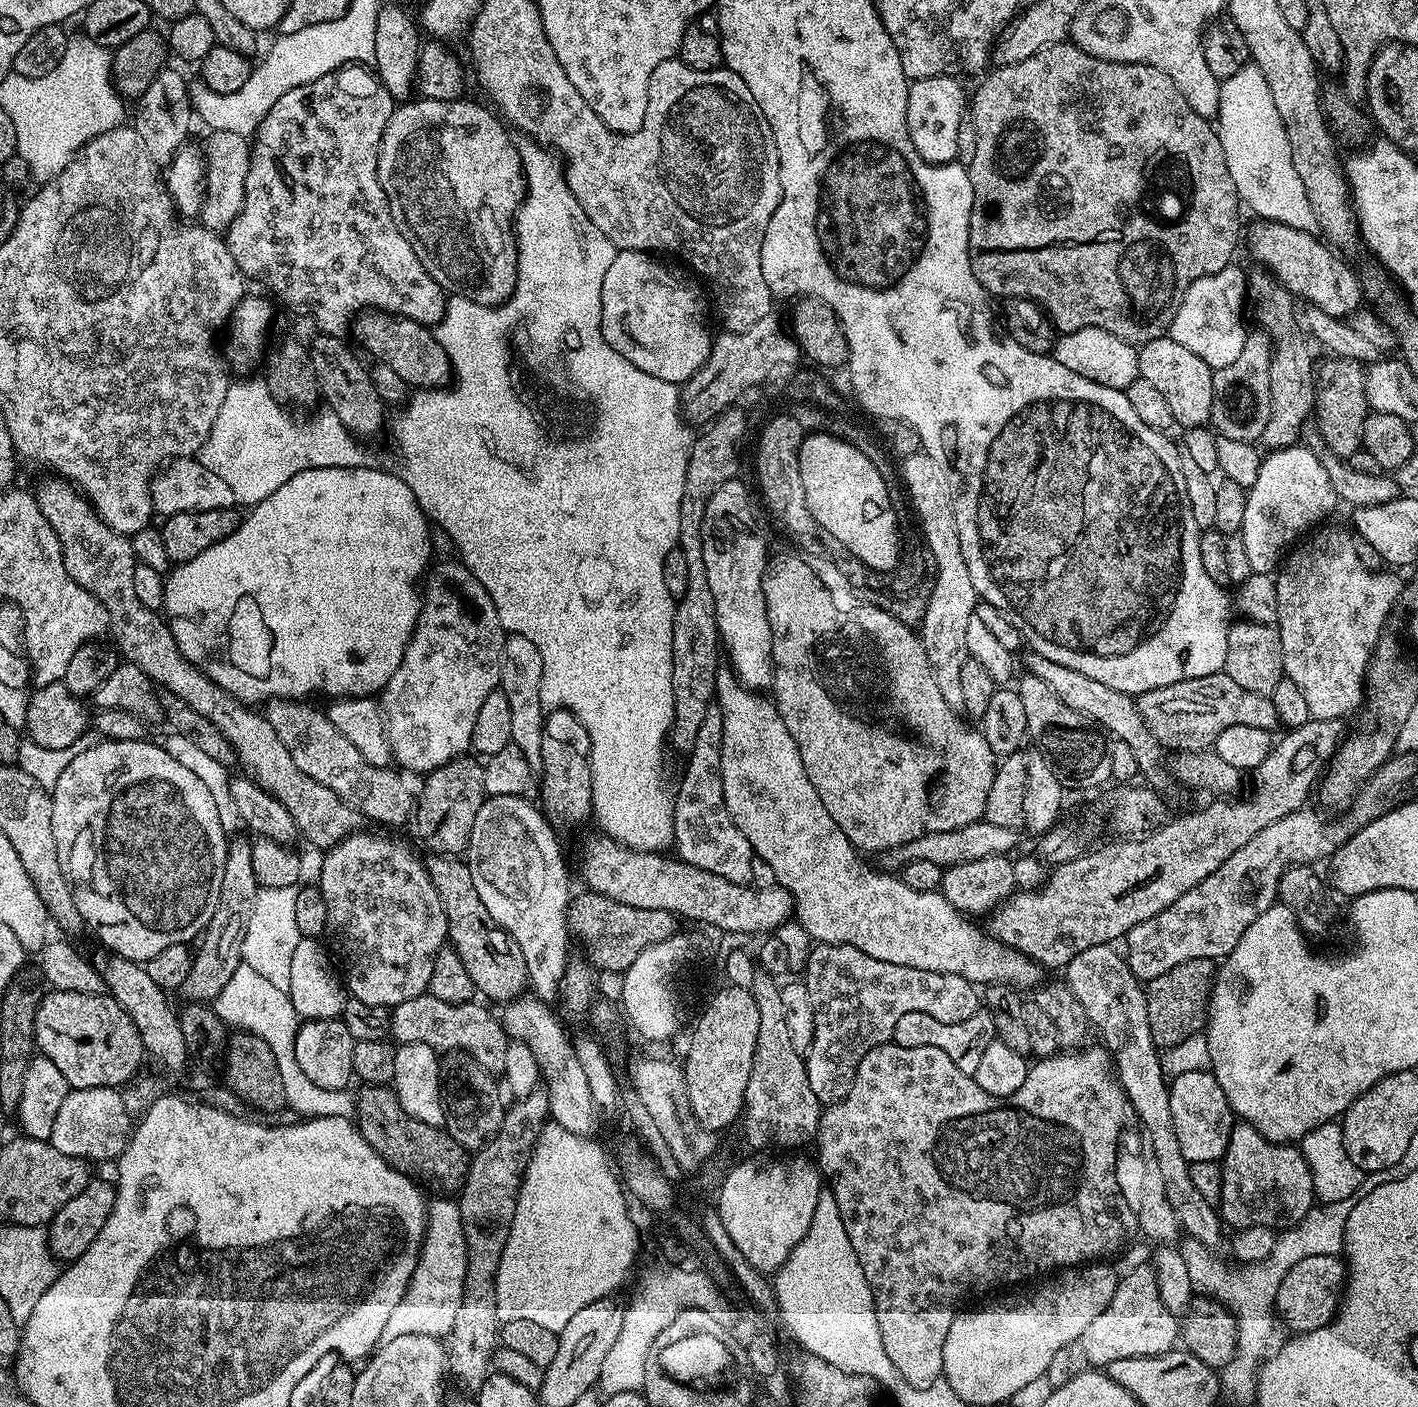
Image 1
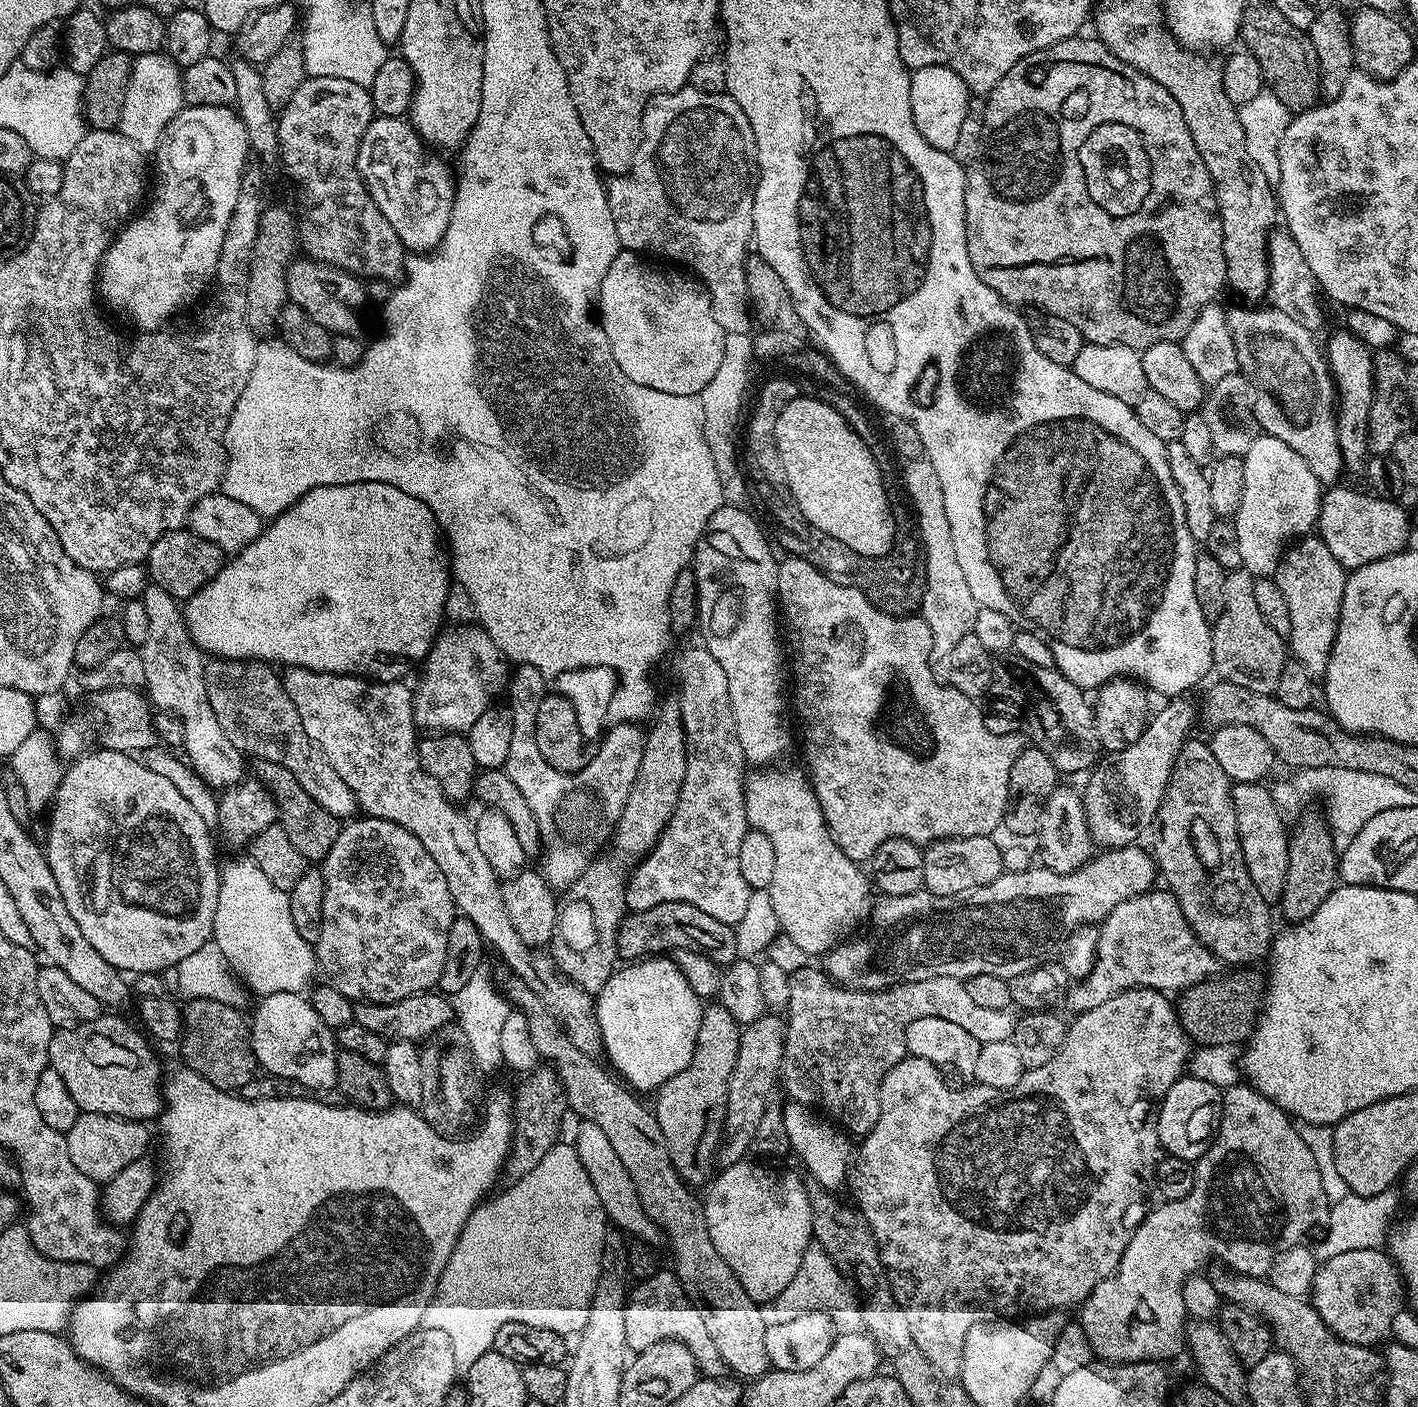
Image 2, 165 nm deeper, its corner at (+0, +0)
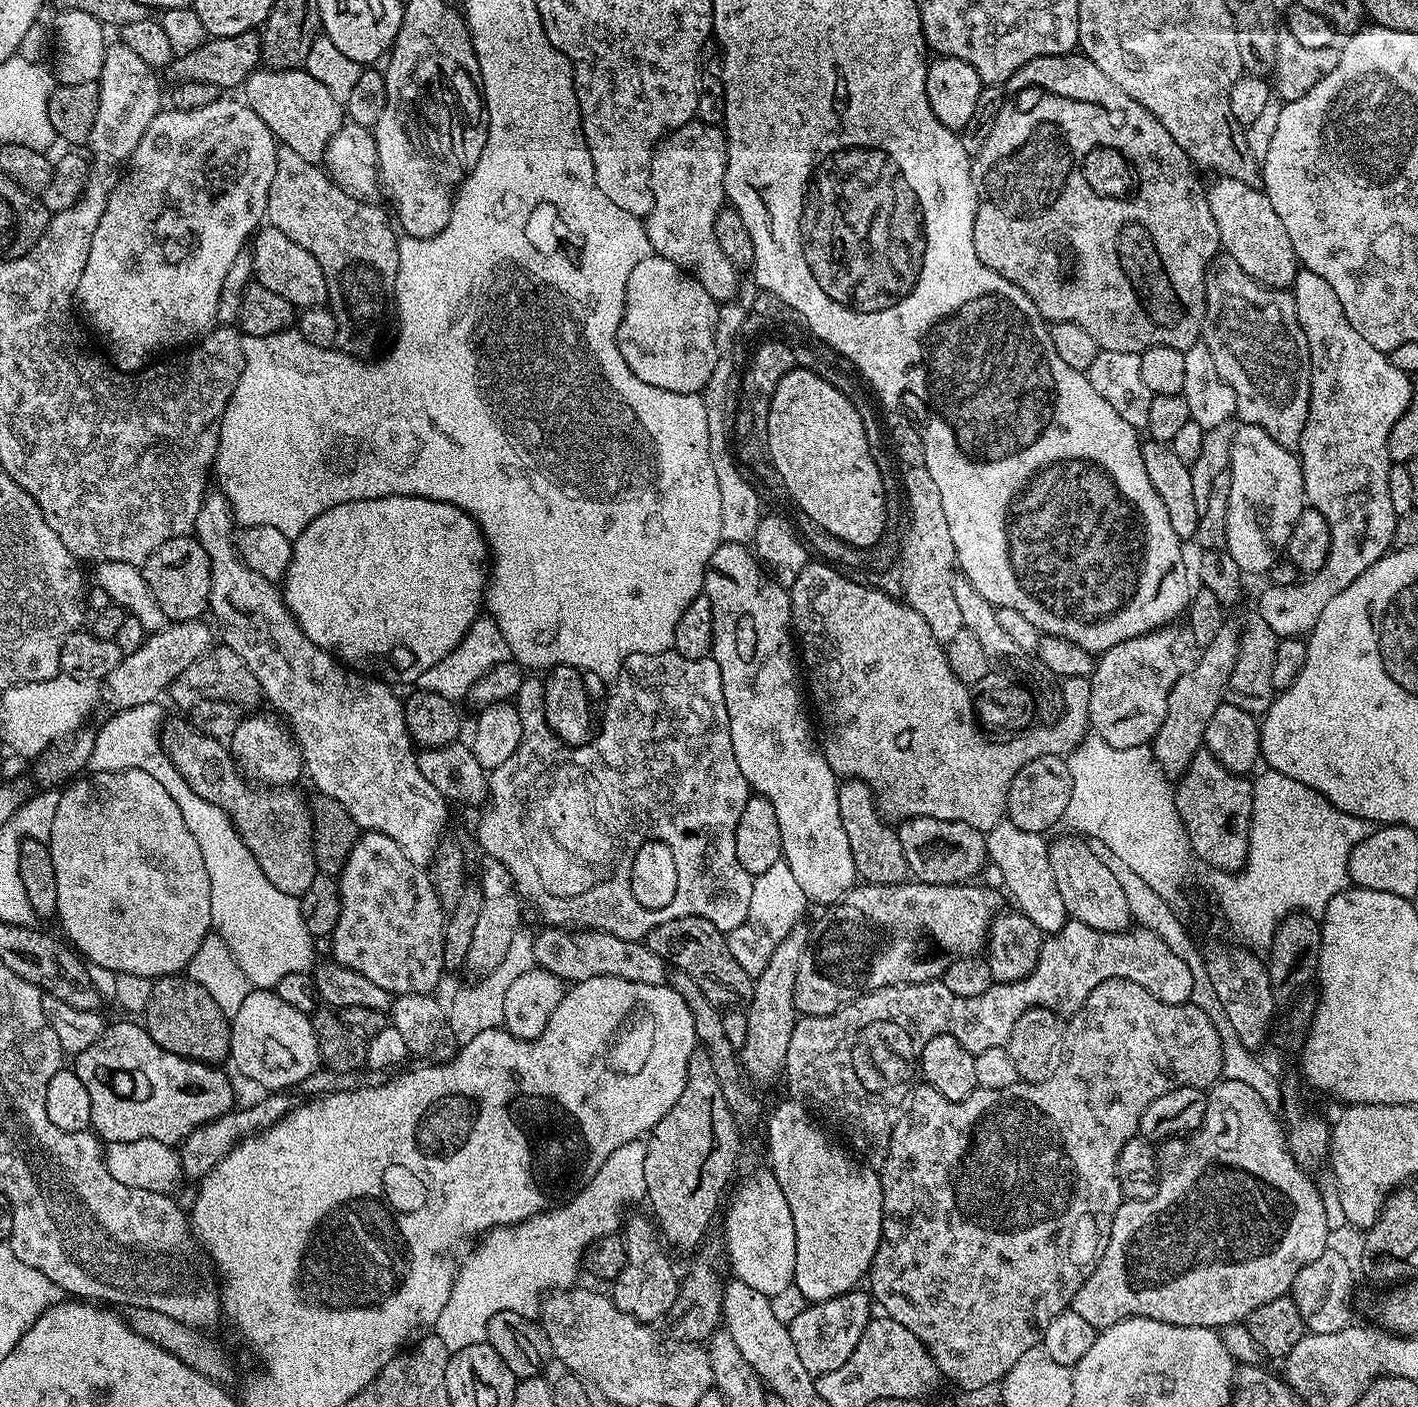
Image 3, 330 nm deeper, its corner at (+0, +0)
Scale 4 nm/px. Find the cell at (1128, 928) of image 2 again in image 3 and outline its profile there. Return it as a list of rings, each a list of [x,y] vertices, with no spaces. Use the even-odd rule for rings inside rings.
[[[1069,918],[1060,932],[1051,933],[1045,939],[1040,947],[1035,972],[1013,984],[994,982],[986,991],[978,994],[978,998],[958,998],[958,994],[946,990],[942,982],[895,984],[866,992],[853,1004],[839,1008],[829,1016],[801,1015],[790,1038],[783,1075],[788,1076],[788,1088],[793,1092],[789,1093],[793,1097],[807,1102],[812,1108],[816,1107],[848,1139],[847,1147],[867,1167],[879,1170],[884,1167],[884,1159],[890,1150],[892,1129],[898,1119],[896,1107],[900,1103],[901,1107],[913,1091],[912,1079],[917,1079],[922,1050],[930,1038],[953,1036],[962,1042],[967,1052],[973,1054],[991,1048],[1003,1048],[1010,1038],[1010,1030],[1014,1030],[1014,1022],[1018,1022],[1026,1010],[1042,1007],[1061,1014],[1074,1013],[1084,1005],[1090,990],[1107,980],[1129,980],[1150,990],[1154,998],[1167,1004],[1189,1003],[1194,985],[1190,967],[1150,929],[1136,926],[1122,932],[1103,932],[1094,930],[1094,926],[1088,926],[1086,922]]]

